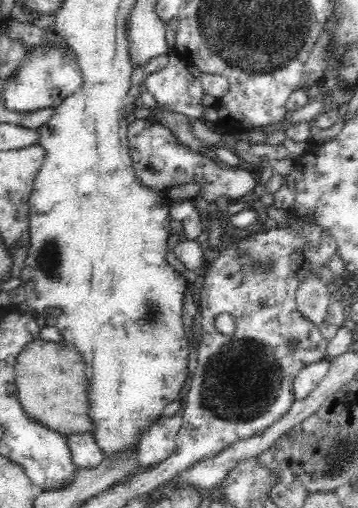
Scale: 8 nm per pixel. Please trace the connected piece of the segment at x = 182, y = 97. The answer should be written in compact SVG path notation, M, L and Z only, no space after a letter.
M176 50L167 53L168 64L162 70L146 74L143 85L160 107L185 114L188 118L202 118L201 98L204 96L201 80L189 69Z

